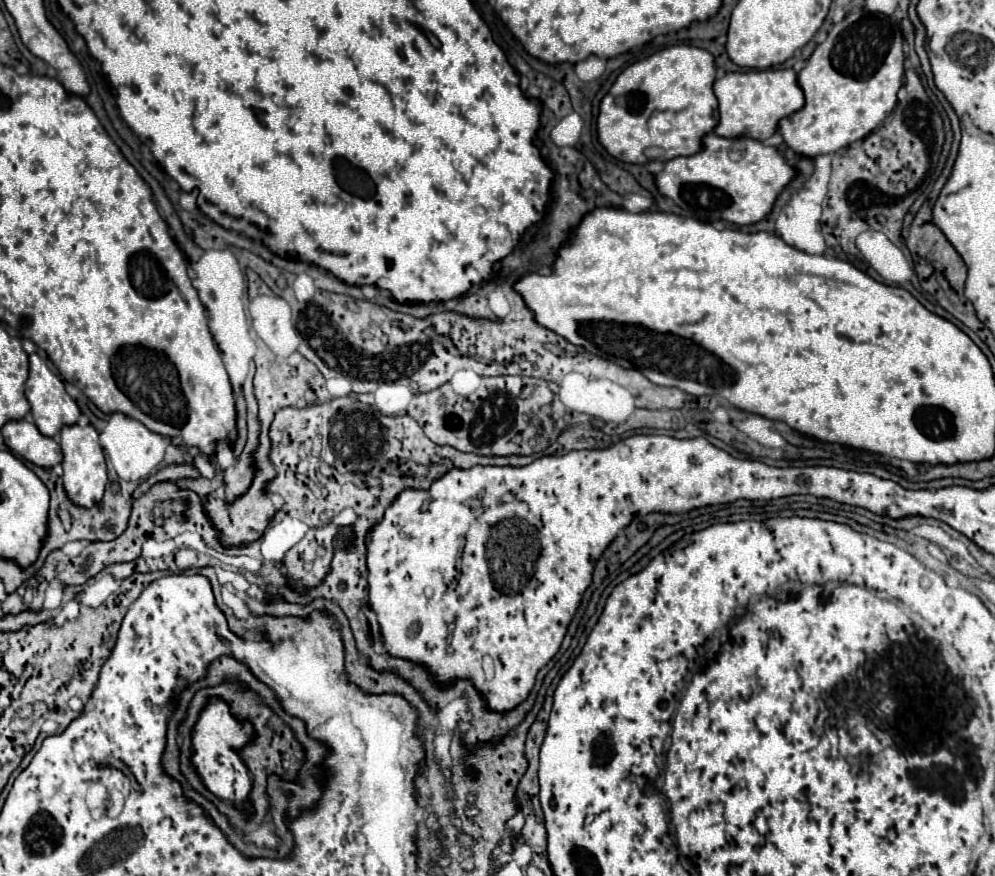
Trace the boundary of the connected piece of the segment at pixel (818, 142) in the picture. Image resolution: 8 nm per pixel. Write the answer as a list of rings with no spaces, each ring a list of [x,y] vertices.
[[[865,10],[849,12],[843,22],[829,30],[827,40],[815,48],[799,72],[805,106],[779,122],[785,144],[797,154],[813,158],[865,138],[893,112],[903,74],[903,34],[893,18]]]

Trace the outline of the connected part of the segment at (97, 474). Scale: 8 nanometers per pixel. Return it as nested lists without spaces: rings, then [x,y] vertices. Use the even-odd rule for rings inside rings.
[[[63,426],[61,430],[61,450],[63,450],[63,488],[69,496],[69,500],[81,508],[91,508],[101,502],[105,486],[107,486],[107,466],[105,466],[105,454],[99,444],[97,430],[89,426]]]

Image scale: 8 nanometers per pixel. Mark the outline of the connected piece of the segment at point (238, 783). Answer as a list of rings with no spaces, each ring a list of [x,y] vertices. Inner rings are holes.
[[[219,698],[209,700],[193,730],[193,764],[199,776],[203,778],[205,786],[221,800],[233,802],[237,808],[245,810],[251,810],[247,798],[251,792],[251,776],[241,758],[237,756],[237,750],[245,746],[251,738],[253,738],[253,726],[249,722],[241,724],[237,718],[233,718],[229,714],[229,706]]]

